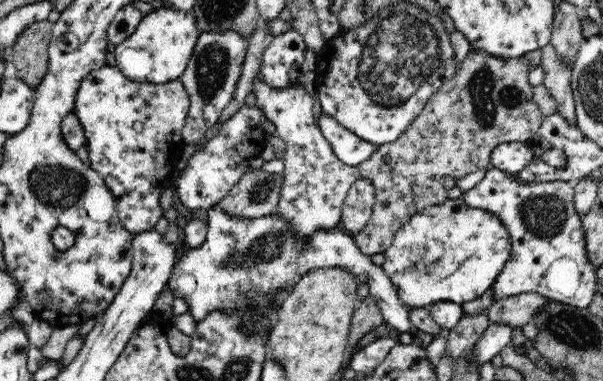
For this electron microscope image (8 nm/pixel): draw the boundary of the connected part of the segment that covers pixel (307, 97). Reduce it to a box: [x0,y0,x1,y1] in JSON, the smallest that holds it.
[252,73,362,237]

